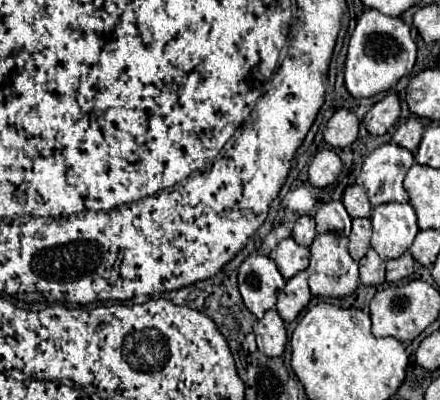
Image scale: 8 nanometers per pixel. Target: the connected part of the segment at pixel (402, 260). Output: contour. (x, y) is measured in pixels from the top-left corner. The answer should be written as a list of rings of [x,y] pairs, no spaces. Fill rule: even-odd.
[[[404,253],[398,259],[390,259],[386,261],[386,281],[402,281],[406,277],[412,275],[412,267],[414,267],[414,259],[410,253]]]

